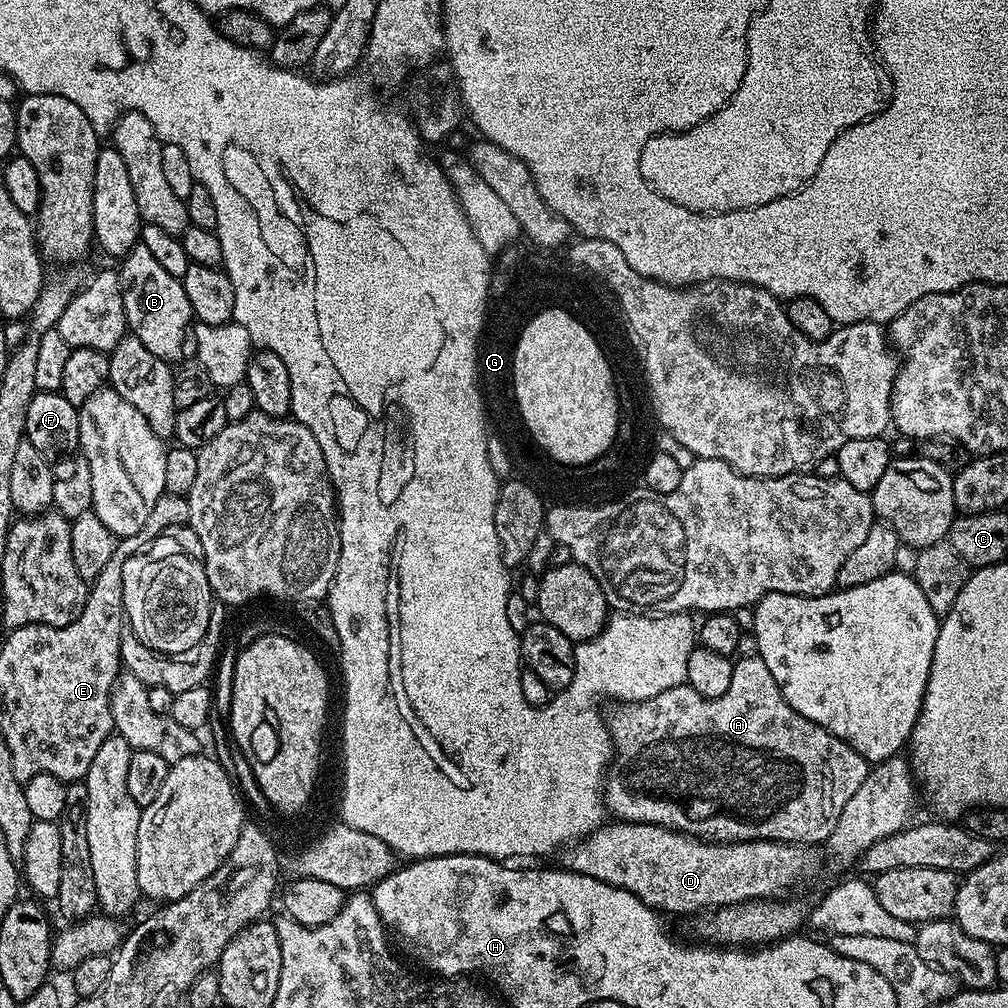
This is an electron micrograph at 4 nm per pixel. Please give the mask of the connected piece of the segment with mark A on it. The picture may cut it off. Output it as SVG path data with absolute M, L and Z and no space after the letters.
M759 655L740 656L733 663L730 686L726 688L721 696L708 700L698 690L689 688L687 683L674 686L670 690L662 690L649 700L634 700L631 702L620 702L616 708L606 716L608 732L612 735L612 747L614 755L611 765L606 773L606 791L604 802L609 813L613 817L624 822L635 822L638 824L663 824L674 832L687 832L698 840L709 842L735 842L738 840L778 840L786 844L801 844L804 846L820 846L827 841L828 836L838 823L838 814L842 814L842 806L850 802L850 797L858 786L866 778L870 767L869 761L862 759L857 752L846 742L842 742L834 734L830 734L822 726L810 722L802 714L798 714L782 698L782 690L778 690L778 682L774 682L774 674L762 662Z

